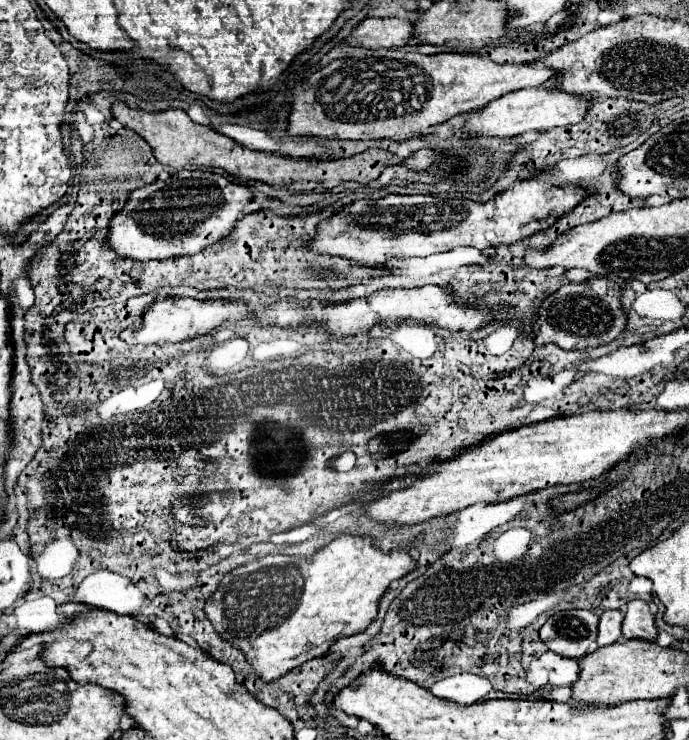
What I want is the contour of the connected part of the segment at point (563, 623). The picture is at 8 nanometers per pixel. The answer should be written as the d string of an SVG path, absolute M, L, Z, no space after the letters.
M560 610L540 628L540 638L552 652L578 658L584 656L596 640L596 626L598 614L592 610Z

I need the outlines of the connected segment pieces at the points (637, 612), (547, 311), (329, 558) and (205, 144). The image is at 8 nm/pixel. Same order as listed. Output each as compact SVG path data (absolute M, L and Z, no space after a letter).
M630 600L624 608L624 622L622 622L622 636L624 638L656 638L656 624L654 614L650 612L648 602L644 600Z
M604 276L588 278L586 282L562 284L556 292L544 298L542 324L534 328L534 346L556 344L564 350L582 350L612 342L628 324L628 314L622 308L622 288Z
M338 536L308 558L276 554L228 572L218 584L218 590L206 600L204 612L220 638L244 652L256 676L262 682L272 682L306 660L326 654L334 640L366 630L378 614L378 600L384 590L414 568L416 560L404 550L384 554L372 546L370 538Z
M114 102L110 106L110 110L112 110L114 118L120 124L124 124L126 128L140 134L152 146L152 152L154 152L156 160L166 164L166 166L184 168L188 164L200 164L200 166L224 168L228 174L236 176L236 178L242 178L242 180L262 180L262 182L268 182L268 184L274 184L274 186L288 184L294 192L316 190L320 186L320 182L322 182L322 190L334 188L344 180L356 180L360 184L368 184L370 180L380 176L380 172L386 164L400 162L400 158L396 158L390 152L380 150L380 148L372 148L372 150L366 150L366 152L350 156L350 158L326 160L326 162L282 158L282 156L272 156L272 154L266 154L266 152L242 148L240 144L236 144L234 140L218 134L210 126L194 124L190 120L190 116L180 108L168 108L168 110L160 110L160 112L146 112L146 110L140 110L140 108L132 108L126 102Z

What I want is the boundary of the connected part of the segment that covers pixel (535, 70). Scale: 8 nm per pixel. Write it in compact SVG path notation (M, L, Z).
M364 50L358 56L332 60L322 70L310 74L292 90L288 116L290 136L318 136L334 140L380 140L402 136L424 136L428 126L442 124L458 114L484 108L490 100L522 88L538 88L550 80L552 70L532 64L496 64L480 54L418 54L398 50Z

